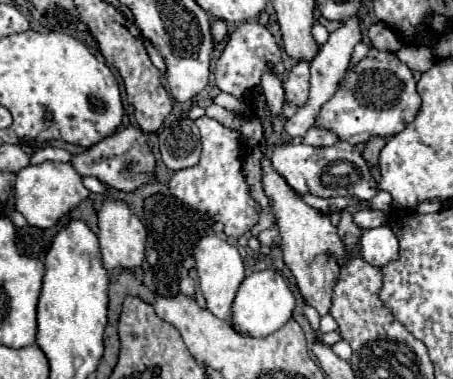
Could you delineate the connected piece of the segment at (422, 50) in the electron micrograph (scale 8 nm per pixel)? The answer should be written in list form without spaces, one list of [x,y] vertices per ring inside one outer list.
[[[403,44],[401,50],[397,52],[397,58],[401,62],[405,62],[413,72],[425,72],[425,70],[429,70],[435,64],[431,48],[427,48],[427,46]]]

